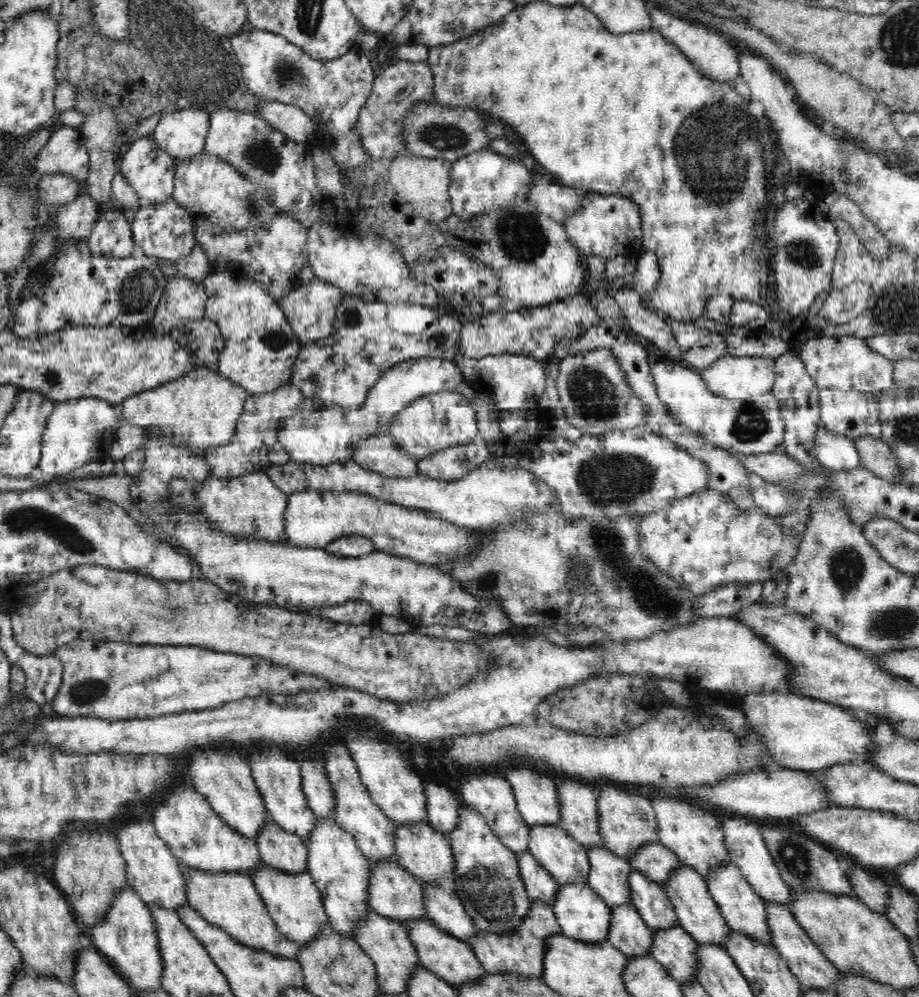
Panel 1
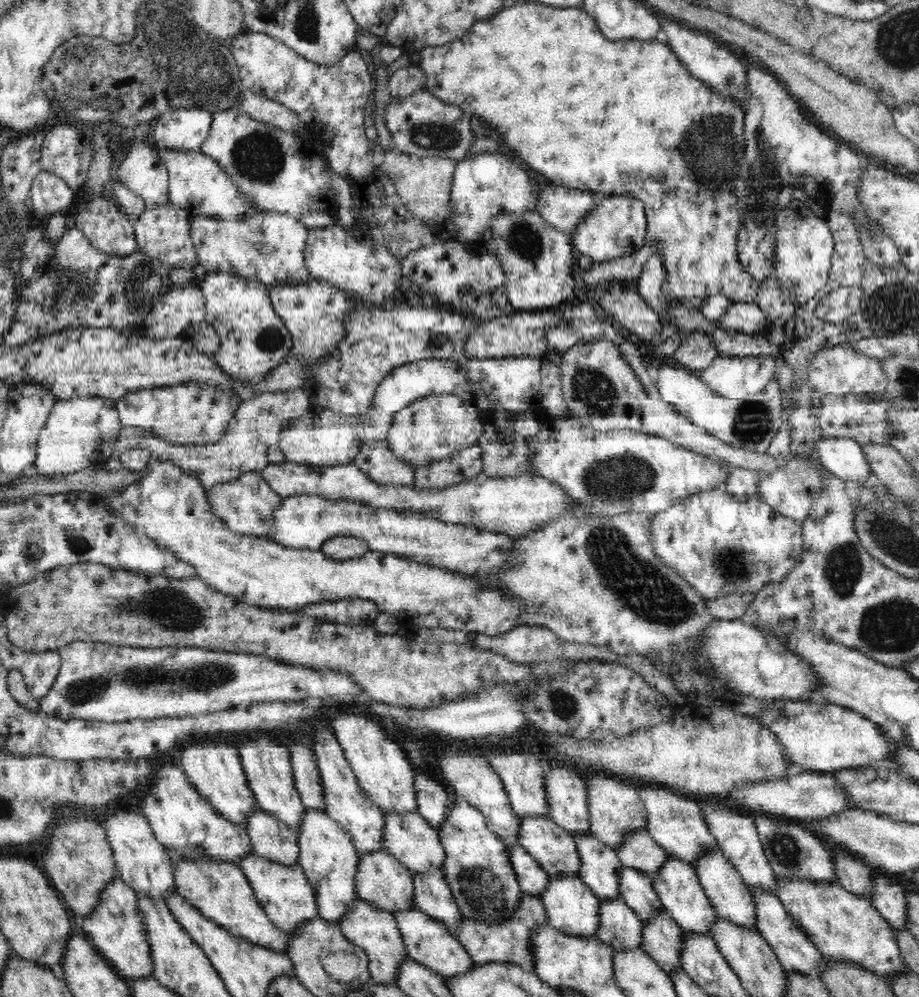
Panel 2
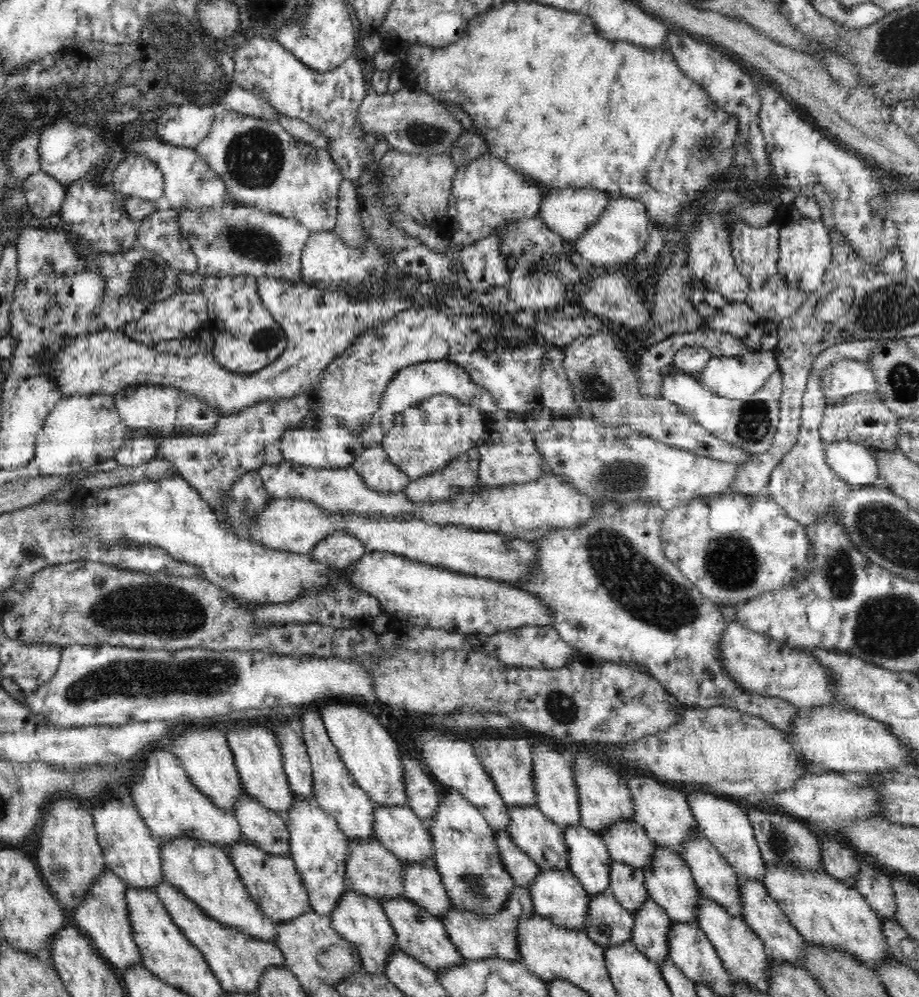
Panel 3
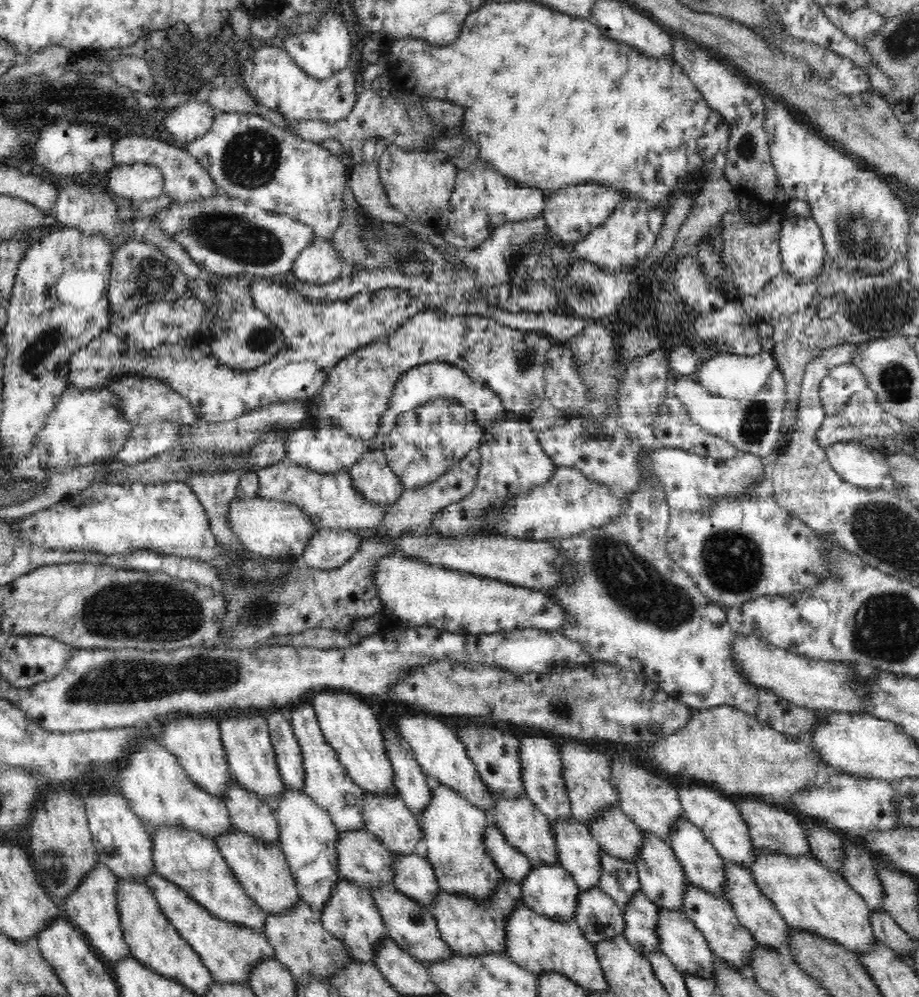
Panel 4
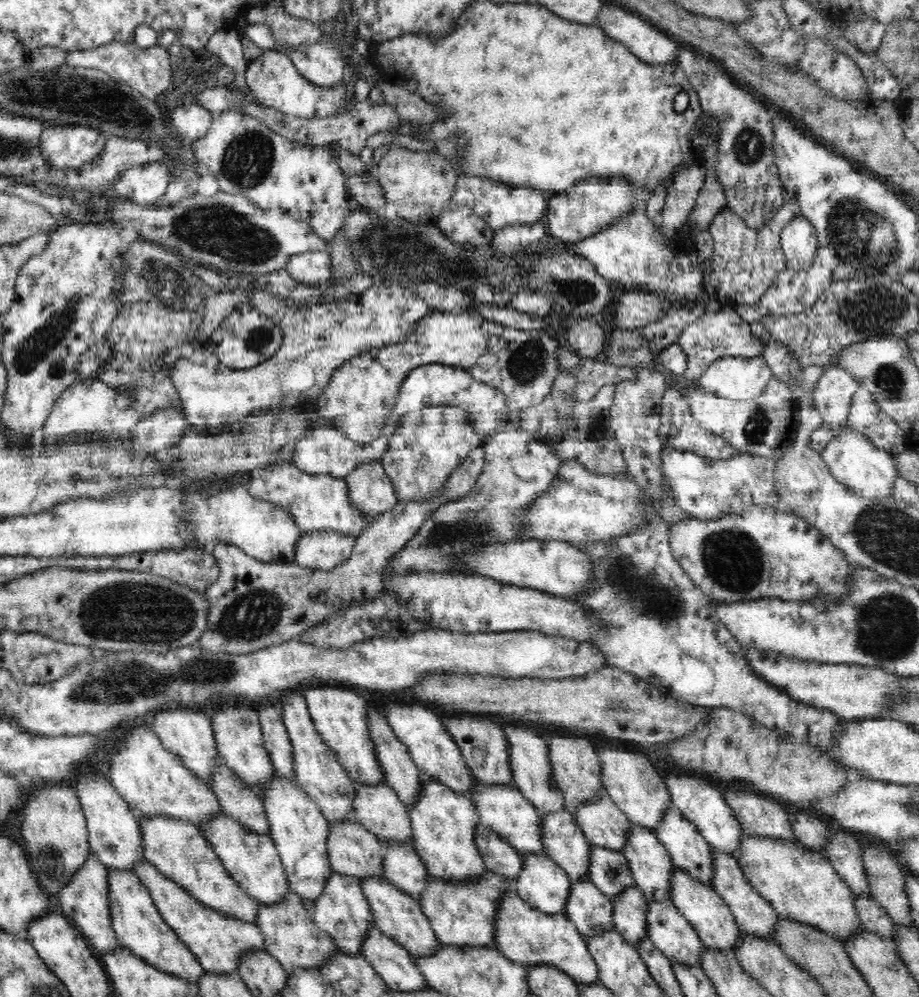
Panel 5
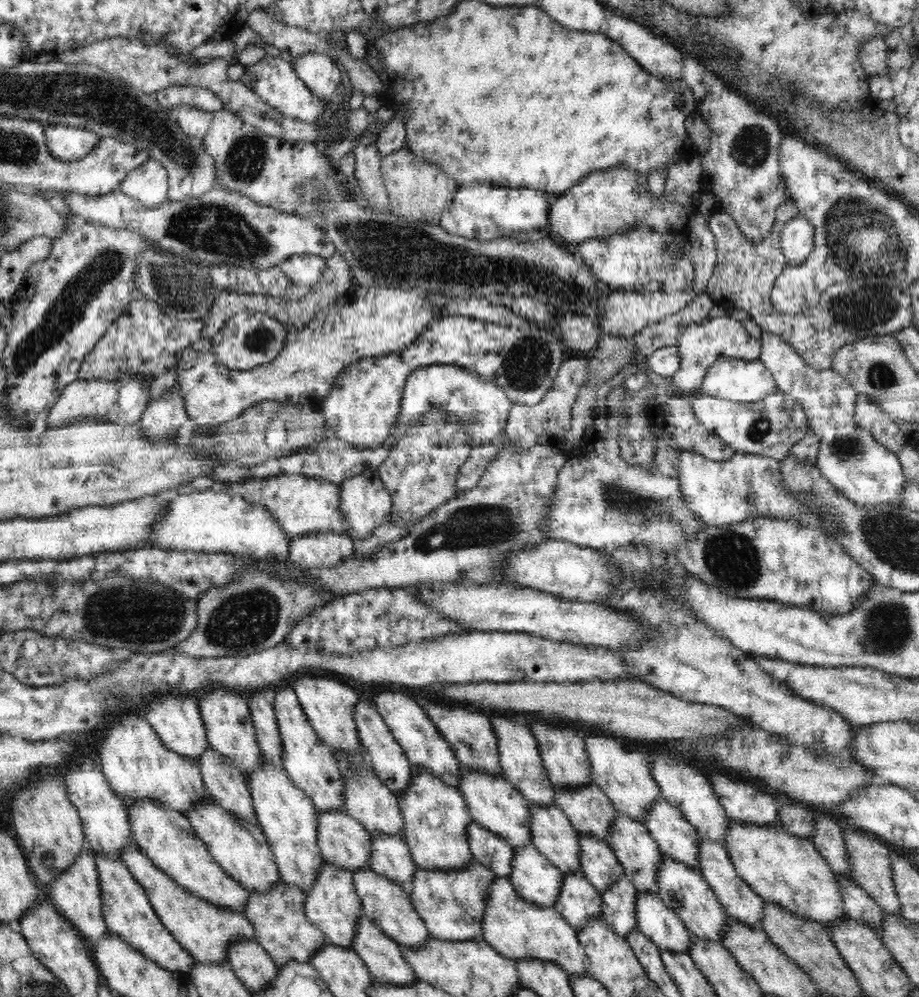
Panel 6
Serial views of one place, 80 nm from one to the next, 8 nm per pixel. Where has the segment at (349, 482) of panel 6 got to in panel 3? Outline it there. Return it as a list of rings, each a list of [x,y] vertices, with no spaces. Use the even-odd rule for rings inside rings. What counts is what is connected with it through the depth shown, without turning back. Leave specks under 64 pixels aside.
[[[381,444],[366,448],[351,467],[372,491],[402,492],[410,482],[406,472],[402,472],[402,469],[390,460]]]

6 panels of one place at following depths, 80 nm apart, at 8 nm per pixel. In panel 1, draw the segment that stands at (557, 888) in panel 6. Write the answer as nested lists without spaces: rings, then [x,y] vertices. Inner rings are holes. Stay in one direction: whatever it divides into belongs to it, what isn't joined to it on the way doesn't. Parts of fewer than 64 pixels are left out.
[[[574,882],[574,884],[560,885],[560,890],[558,890],[551,908],[564,936],[586,943],[607,941],[612,908],[608,907],[602,898],[590,889],[590,884]]]

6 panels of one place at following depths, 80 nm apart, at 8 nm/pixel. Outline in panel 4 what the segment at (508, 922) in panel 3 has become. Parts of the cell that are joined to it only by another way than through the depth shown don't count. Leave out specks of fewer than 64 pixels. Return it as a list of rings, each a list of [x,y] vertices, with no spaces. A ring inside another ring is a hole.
[[[504,878],[504,882],[496,888],[496,892],[486,902],[464,894],[449,894],[440,889],[434,904],[427,909],[436,919],[442,940],[448,944],[455,955],[482,956],[482,954],[494,954],[494,952],[506,954],[505,922],[518,902],[524,902],[521,884],[508,882]]]

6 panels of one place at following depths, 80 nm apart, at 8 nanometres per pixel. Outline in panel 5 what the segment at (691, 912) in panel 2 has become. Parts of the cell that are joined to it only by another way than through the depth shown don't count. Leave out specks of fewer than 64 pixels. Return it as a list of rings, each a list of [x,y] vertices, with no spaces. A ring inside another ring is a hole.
[[[630,825],[628,843],[624,844],[621,854],[630,865],[636,887],[648,901],[670,902],[670,882],[672,882],[671,878],[674,876],[676,866],[670,853],[664,849],[664,844],[658,841],[658,837],[653,831],[642,825]]]

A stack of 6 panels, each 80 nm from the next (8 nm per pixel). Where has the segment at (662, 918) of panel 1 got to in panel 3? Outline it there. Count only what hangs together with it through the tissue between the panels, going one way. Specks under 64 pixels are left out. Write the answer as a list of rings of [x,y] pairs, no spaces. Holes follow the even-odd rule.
[[[612,862],[610,868],[610,891],[622,907],[633,914],[650,898],[641,868],[620,862]]]

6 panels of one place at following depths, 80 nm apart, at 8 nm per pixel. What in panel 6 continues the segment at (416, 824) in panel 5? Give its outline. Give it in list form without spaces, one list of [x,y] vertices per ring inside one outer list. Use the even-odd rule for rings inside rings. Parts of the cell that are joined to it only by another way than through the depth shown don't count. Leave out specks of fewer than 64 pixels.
[[[412,766],[411,770],[413,775],[410,782],[396,795],[404,819],[401,838],[406,843],[414,863],[419,868],[438,872],[454,872],[456,869],[466,868],[470,862],[474,862],[466,831],[472,817],[462,793],[457,786],[443,783],[426,769]]]

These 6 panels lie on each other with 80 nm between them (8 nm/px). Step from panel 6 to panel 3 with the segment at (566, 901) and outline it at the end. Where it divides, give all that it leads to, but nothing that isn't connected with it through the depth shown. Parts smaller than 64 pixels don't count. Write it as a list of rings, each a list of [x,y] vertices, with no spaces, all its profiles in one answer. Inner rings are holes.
[[[611,891],[591,896],[584,932],[604,947],[631,940],[634,928],[632,913],[616,901]]]

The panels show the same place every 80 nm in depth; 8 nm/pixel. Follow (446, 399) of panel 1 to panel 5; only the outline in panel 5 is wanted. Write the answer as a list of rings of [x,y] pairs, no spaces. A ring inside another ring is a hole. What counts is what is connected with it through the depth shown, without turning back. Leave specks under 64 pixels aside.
[[[449,405],[424,408],[407,413],[390,437],[381,463],[388,479],[394,485],[399,502],[413,500],[420,504],[443,491],[452,472],[467,456],[484,442],[472,428],[466,411]]]

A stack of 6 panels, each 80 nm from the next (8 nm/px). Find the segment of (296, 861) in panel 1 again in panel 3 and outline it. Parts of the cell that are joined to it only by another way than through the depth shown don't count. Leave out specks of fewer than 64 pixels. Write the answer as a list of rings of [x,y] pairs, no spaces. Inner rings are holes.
[[[242,793],[233,815],[242,835],[260,851],[275,856],[290,856],[290,831],[282,816],[263,807],[248,793]]]

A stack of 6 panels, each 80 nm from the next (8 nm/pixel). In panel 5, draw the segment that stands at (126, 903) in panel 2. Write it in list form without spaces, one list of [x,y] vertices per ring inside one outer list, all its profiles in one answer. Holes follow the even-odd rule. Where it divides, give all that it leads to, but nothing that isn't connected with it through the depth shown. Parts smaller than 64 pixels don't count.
[[[90,853],[86,864],[82,864],[82,868],[78,868],[71,876],[72,880],[68,882],[68,886],[62,892],[58,892],[58,903],[62,908],[62,914],[86,937],[89,946],[98,956],[110,954],[115,948],[120,947],[111,921],[107,869],[93,853]]]

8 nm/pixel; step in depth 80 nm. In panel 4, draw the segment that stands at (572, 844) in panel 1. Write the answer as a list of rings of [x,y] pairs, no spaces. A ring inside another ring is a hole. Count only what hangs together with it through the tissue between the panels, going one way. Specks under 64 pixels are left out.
[[[492,795],[494,806],[491,810],[492,820],[490,823],[498,828],[510,846],[524,854],[532,867],[538,866],[538,864],[560,865],[556,835],[552,831],[552,822],[548,817],[535,807],[527,796],[510,799],[500,795]]]

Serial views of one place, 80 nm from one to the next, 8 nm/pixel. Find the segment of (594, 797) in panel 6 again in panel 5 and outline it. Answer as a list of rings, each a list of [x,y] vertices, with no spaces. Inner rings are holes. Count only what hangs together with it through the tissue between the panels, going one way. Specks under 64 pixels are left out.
[[[608,793],[579,804],[573,815],[592,845],[622,852],[628,843],[632,824]]]

